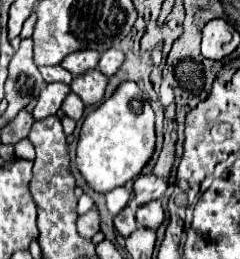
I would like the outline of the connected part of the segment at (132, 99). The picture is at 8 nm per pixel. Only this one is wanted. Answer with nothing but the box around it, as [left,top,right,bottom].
[76,81,154,193]

